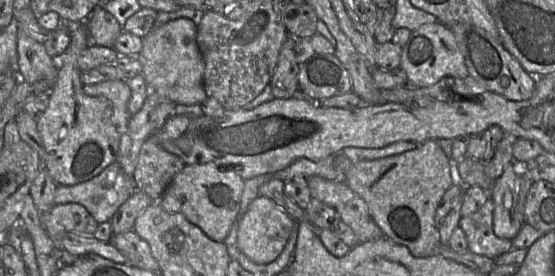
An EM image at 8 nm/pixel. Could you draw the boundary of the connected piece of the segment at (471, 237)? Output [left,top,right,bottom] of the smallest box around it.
[459,198,513,259]

